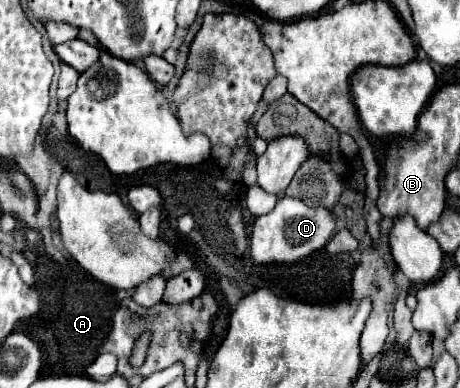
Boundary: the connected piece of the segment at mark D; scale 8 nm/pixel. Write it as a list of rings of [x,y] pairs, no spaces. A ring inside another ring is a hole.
[[[282,196],[272,212],[258,216],[250,236],[250,256],[256,264],[296,262],[314,250],[320,250],[336,230],[332,212],[324,208],[310,208],[302,200]]]

